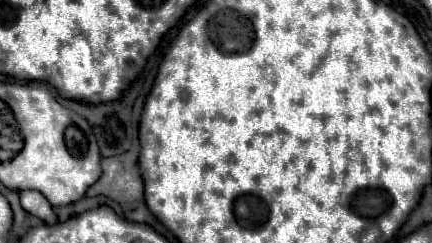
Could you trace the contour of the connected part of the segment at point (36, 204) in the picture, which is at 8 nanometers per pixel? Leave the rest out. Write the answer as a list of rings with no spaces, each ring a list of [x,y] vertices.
[[[23,190],[21,192],[21,206],[29,214],[41,218],[43,222],[57,224],[57,214],[55,214],[53,206],[49,206],[49,200],[41,192],[37,192],[37,190]]]

